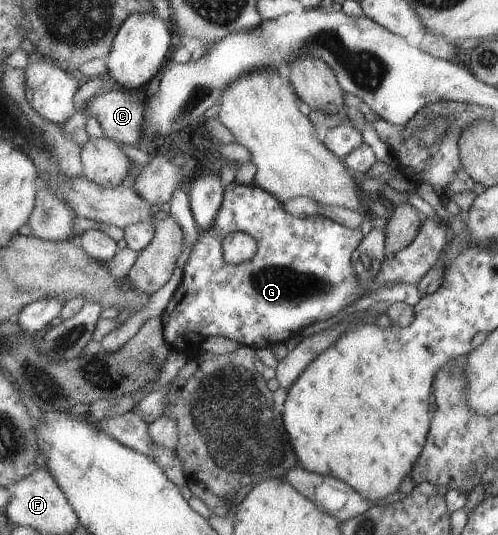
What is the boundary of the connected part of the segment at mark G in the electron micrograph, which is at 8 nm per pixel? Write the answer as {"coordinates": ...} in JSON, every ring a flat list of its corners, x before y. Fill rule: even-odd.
{"coordinates":[[236,179,232,180,225,187,225,198,218,212,217,218,214,219,214,223,210,226,210,229,200,229,199,236,194,244,192,253,190,254,189,260,185,265,182,275,182,280,174,291,172,299,169,301,167,307,162,313,162,317,165,325,165,340,169,343,170,347,174,350,178,350,180,352,187,352,190,354,200,354,202,350,202,343,205,340,208,340,211,337,223,337,230,338,234,341,237,341,242,346,250,346,253,348,257,348,259,351,268,350,271,346,284,343,291,339,294,336,298,336,303,329,306,329,308,325,312,325,312,323,316,323,317,321,326,321,326,319,330,319,334,317,340,309,344,309,346,305,350,305,353,301,360,298,364,294,368,294,372,291,375,291,381,285,386,285,386,283,410,283,416,284,436,263,438,263,438,259,440,259,440,255,442,255,442,251,444,251,444,247,446,247,446,243,448,243,448,225,442,220,425,218,422,223,421,230,418,231,418,235,416,239,412,241,412,243,403,248,401,252,398,252,395,256,386,255,385,261,382,266,382,271,377,275,375,279,375,285,366,290,360,285,360,279,356,270,353,266,353,255,354,252,357,251,358,246,362,243,362,240,365,238,364,233,360,230,360,228,349,228,346,225,342,225,341,223,336,223,329,218,325,218,320,215,312,215,307,217,294,217,294,215,290,215,286,209,284,209,284,205,282,202,269,191,266,191,264,188,257,186,255,183,252,185,246,185,236,181],[236,232,246,232,250,235,253,235,259,243,259,250,256,254,256,257,252,261,244,262,243,264,235,266,234,264,229,264,224,259,223,254,223,241,224,238,231,233]]}

